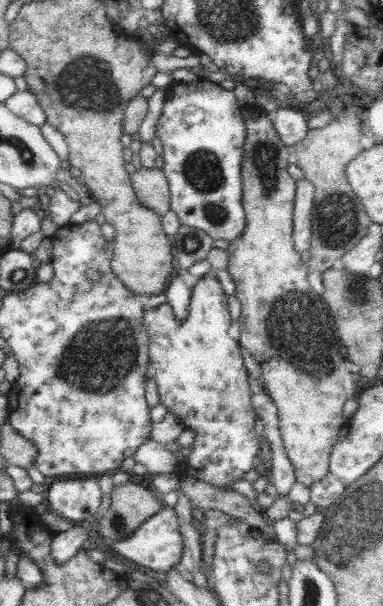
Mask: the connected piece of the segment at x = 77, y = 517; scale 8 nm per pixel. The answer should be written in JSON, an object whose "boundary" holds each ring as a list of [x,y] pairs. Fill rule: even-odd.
{"boundary":[[[98,477],[54,481],[45,493],[50,511],[75,524],[95,517],[102,497]]]}

